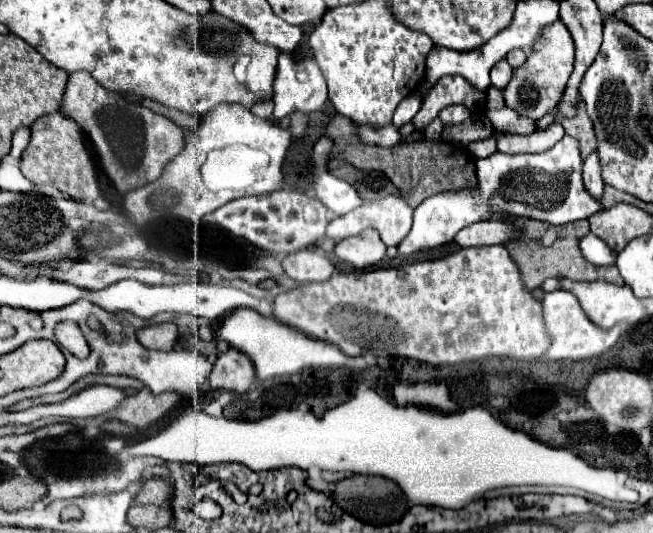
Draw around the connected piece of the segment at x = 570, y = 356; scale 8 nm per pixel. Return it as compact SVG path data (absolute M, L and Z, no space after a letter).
M549 292L541 300L543 304L543 320L547 334L551 338L551 344L545 352L545 360L587 360L597 358L609 348L613 348L621 336L617 328L611 328L605 332L603 328L597 328L581 310L577 304L577 298L573 298L569 292Z

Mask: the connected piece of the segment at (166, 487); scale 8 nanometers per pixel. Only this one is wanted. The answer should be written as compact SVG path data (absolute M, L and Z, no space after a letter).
M151 478L151 480L145 480L141 484L141 488L137 490L135 502L137 504L161 506L169 498L171 498L171 484L167 480L163 480L163 478Z

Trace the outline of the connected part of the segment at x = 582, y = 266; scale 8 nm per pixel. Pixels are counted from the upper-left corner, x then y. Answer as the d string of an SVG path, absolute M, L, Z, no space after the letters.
M505 216L505 220L509 220L511 224L515 224L521 230L521 238L519 240L509 240L509 244L505 244L505 248L509 250L513 262L517 264L519 272L521 272L521 280L523 286L527 290L535 290L541 286L541 282L545 278L569 278L569 280L605 280L611 284L623 284L621 274L617 272L615 266L593 266L589 264L579 250L579 240L589 234L589 222L587 220L579 220L579 222L571 222L565 226L555 226L557 230L557 240L551 246L543 246L537 242L537 238L541 238L551 226L545 222L537 222L537 220L529 220L529 218L517 218L517 216Z

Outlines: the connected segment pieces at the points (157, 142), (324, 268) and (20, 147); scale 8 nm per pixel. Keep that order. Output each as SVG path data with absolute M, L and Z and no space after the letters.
M73 72L69 76L61 112L73 118L91 138L107 176L121 194L157 180L185 144L183 128L121 94L105 90L89 72Z
M305 248L283 258L283 270L299 284L323 282L335 272L335 264L319 248Z
M21 126L21 128L17 128L15 130L15 134L13 134L13 148L11 148L11 156L13 158L21 158L21 154L25 152L25 148L27 148L27 144L29 144L29 138L31 138L31 130L27 128L27 126Z

